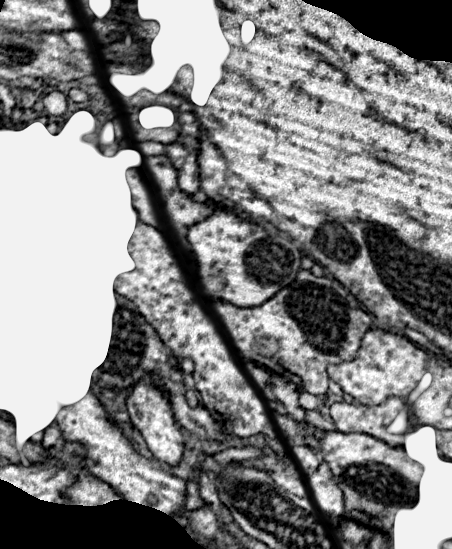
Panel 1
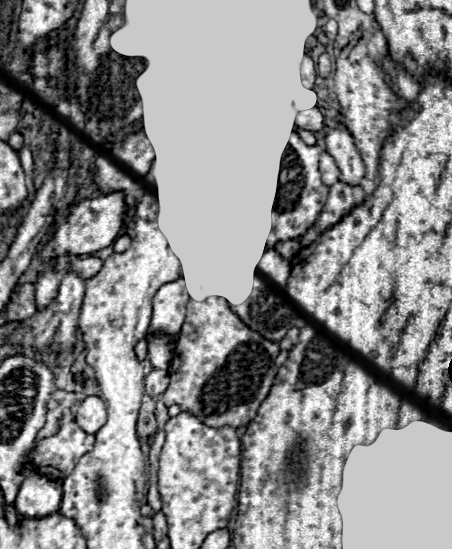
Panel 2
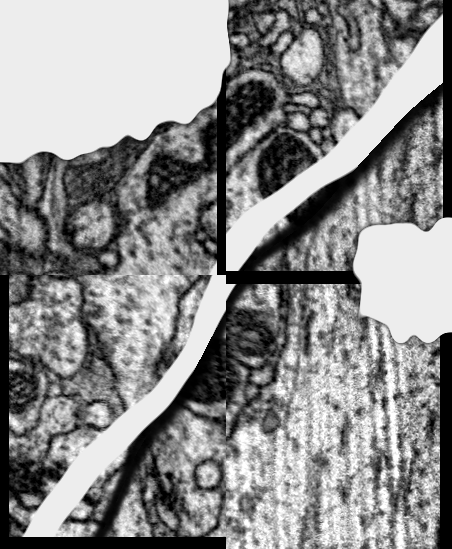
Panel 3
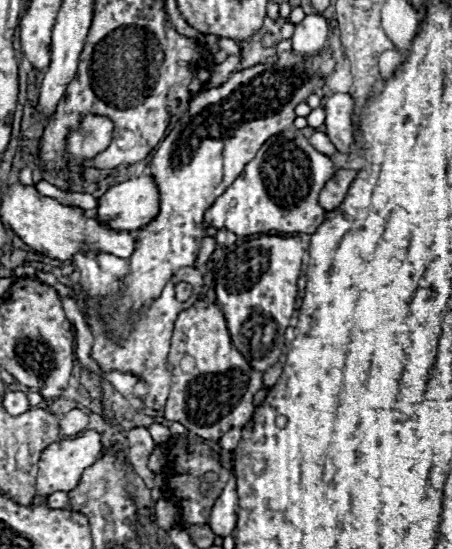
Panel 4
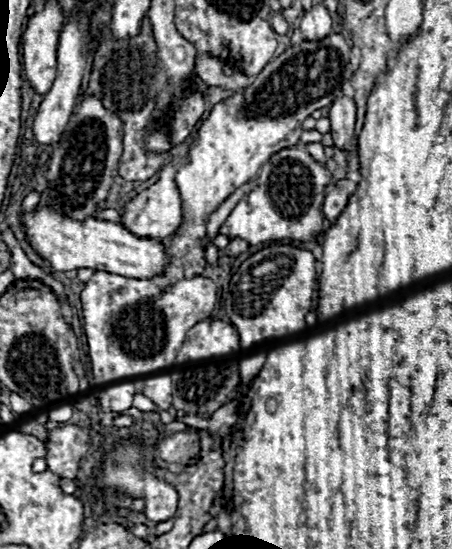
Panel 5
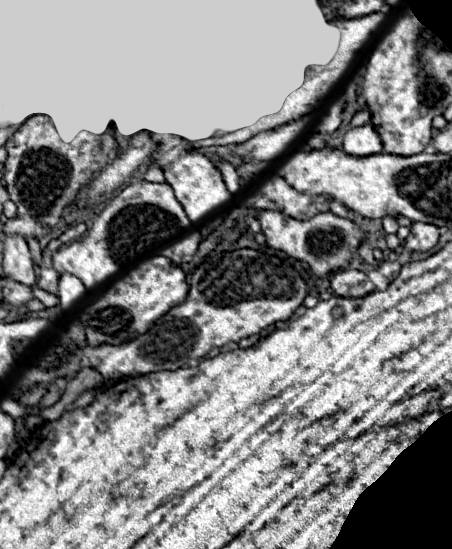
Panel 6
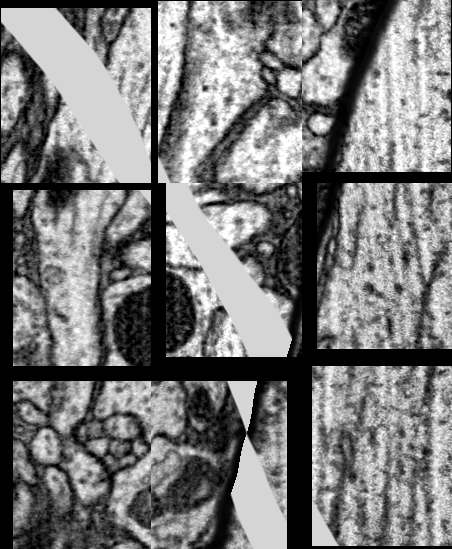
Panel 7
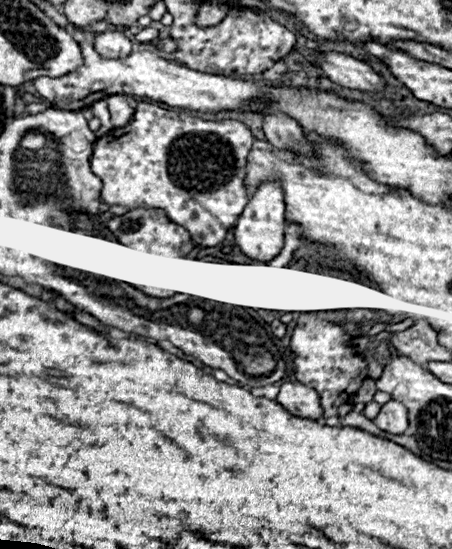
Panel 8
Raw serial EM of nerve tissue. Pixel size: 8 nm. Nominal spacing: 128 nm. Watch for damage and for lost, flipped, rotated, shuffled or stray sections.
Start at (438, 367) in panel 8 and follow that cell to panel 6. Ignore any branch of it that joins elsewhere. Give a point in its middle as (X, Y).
(448, 142)

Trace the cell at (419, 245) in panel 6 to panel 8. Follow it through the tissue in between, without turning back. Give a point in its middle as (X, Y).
(392, 419)

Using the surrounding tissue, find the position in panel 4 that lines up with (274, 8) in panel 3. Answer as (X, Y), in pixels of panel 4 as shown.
(278, 8)

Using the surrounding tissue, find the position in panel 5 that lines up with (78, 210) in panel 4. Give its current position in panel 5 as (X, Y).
(82, 219)

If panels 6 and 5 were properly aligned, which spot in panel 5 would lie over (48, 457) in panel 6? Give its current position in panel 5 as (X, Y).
(256, 513)

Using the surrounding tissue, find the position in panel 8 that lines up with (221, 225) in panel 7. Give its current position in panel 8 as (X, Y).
(270, 214)

